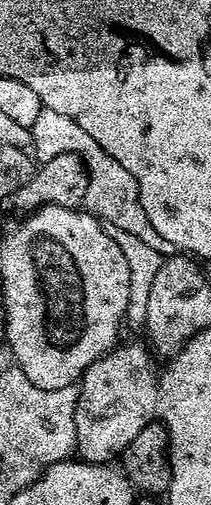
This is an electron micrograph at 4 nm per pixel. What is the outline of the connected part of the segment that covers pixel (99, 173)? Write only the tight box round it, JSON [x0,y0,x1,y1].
[31,107,175,257]

